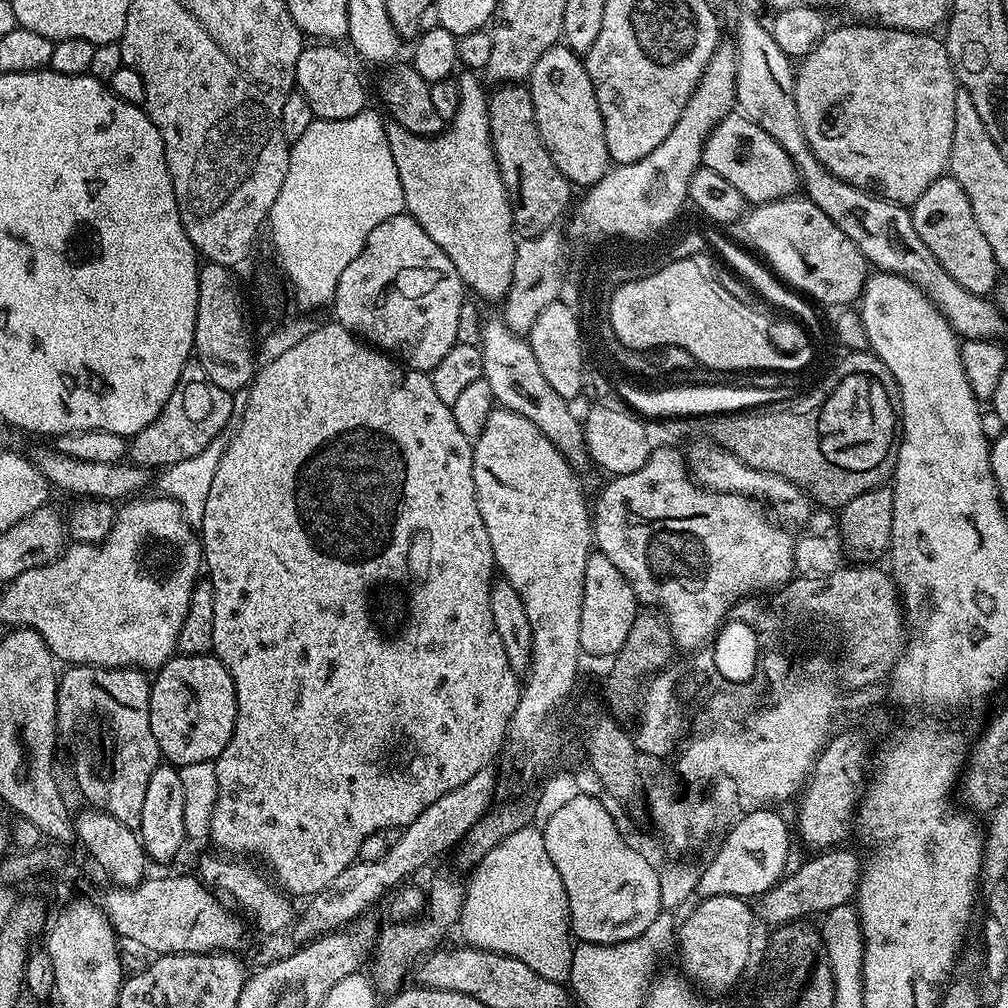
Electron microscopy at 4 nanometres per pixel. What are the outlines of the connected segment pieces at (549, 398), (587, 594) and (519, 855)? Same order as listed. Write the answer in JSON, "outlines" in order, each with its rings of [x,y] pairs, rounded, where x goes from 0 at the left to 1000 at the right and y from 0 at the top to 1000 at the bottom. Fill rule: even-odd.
{"outlines":[[[[481,316],[477,327],[476,350],[480,371],[478,376],[486,379],[486,387],[490,391],[493,402],[505,405],[510,411],[518,411],[518,415],[526,415],[555,448],[563,454],[564,460],[572,466],[584,463],[583,447],[579,441],[579,422],[566,409],[564,398],[558,396],[542,379],[534,358],[530,356],[530,347],[526,347],[523,336],[519,332],[507,329],[500,322],[499,316]]],[[[588,546],[581,554],[581,573],[577,577],[577,613],[575,614],[575,645],[580,652],[583,651],[600,651],[606,653],[610,651],[613,645],[617,645],[617,637],[621,637],[621,629],[629,617],[633,606],[633,596],[625,577],[601,554],[601,550]]],[[[529,819],[506,827],[478,851],[467,869],[454,918],[461,934],[470,940],[514,950],[538,970],[563,973],[569,933],[563,919],[562,879],[542,847],[539,824]]]]}

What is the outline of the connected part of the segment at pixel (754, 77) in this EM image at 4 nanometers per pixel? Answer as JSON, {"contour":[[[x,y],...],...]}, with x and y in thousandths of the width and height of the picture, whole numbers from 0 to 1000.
{"contour":[[[734,14],[731,17],[728,43],[730,45],[730,61],[732,62],[730,101],[733,110],[737,114],[743,115],[752,125],[756,125],[756,129],[760,129],[760,133],[764,133],[764,137],[768,137],[768,141],[772,141],[772,145],[776,145],[776,149],[780,149],[780,153],[784,153],[790,171],[794,174],[794,187],[797,193],[801,194],[804,200],[808,200],[808,204],[812,204],[812,208],[815,208],[815,212],[819,212],[819,216],[823,216],[823,220],[827,220],[827,224],[831,224],[831,228],[835,228],[835,232],[839,232],[839,236],[843,236],[843,240],[847,240],[847,244],[851,244],[851,248],[860,256],[866,267],[894,274],[907,284],[911,284],[911,288],[915,288],[919,292],[919,296],[925,298],[925,303],[937,313],[938,319],[945,325],[949,333],[956,337],[988,337],[992,335],[996,329],[997,311],[993,310],[983,297],[958,288],[958,284],[950,284],[950,280],[946,280],[946,276],[942,276],[942,272],[938,272],[935,260],[931,260],[931,256],[927,256],[927,252],[923,252],[923,244],[919,244],[919,240],[915,240],[915,236],[911,236],[911,228],[907,228],[904,209],[898,203],[878,198],[873,192],[858,190],[856,187],[823,173],[823,169],[819,169],[819,165],[815,165],[815,161],[812,161],[812,157],[808,157],[808,153],[798,136],[796,121],[792,117],[792,105],[788,97],[790,76],[787,64],[782,64],[785,63],[783,56],[776,54],[776,50],[772,50],[772,42],[768,42],[759,21],[757,24],[756,21],[750,20],[754,18],[746,14]]]}

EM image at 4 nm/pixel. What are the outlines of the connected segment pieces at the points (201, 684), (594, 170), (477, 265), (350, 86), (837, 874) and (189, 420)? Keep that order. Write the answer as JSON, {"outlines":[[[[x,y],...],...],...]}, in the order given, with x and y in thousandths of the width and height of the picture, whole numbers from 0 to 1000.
{"outlines":[[[[172,650],[154,668],[149,679],[149,724],[157,736],[160,751],[166,757],[181,762],[194,756],[213,756],[224,744],[234,715],[234,678],[228,673],[224,661],[213,650]]],[[[552,43],[538,54],[534,62],[531,62],[528,71],[523,75],[522,86],[530,105],[534,133],[538,137],[546,157],[550,157],[550,165],[554,165],[556,172],[568,184],[592,183],[603,171],[605,152],[601,145],[597,109],[593,105],[591,90],[585,81],[585,73],[581,69],[578,59],[572,53],[566,52],[559,43]]],[[[460,69],[455,72],[454,82],[454,113],[443,120],[439,131],[433,135],[416,135],[399,125],[386,122],[383,137],[387,141],[387,153],[391,153],[391,165],[395,165],[404,213],[410,214],[415,224],[419,224],[419,228],[423,228],[423,232],[438,244],[438,252],[450,260],[450,268],[454,268],[461,287],[468,289],[469,286],[474,293],[496,300],[504,293],[506,276],[510,276],[510,252],[514,238],[508,225],[508,205],[488,148],[484,112],[486,95],[483,90],[480,92],[481,80],[471,70]]],[[[310,42],[302,47],[300,54],[296,54],[294,87],[304,97],[304,101],[308,101],[313,118],[351,117],[351,113],[362,110],[361,83],[349,64],[350,57],[342,52],[329,42]]],[[[829,839],[824,843],[806,847],[795,861],[788,861],[753,890],[752,909],[753,912],[755,909],[762,919],[785,917],[787,913],[805,910],[805,905],[811,907],[825,905],[827,899],[842,896],[849,888],[849,880],[853,878],[855,853],[852,853],[841,839]]],[[[188,359],[177,375],[173,391],[165,395],[165,403],[161,403],[157,415],[153,415],[153,419],[149,419],[149,423],[142,425],[136,433],[130,434],[127,441],[130,459],[138,464],[162,466],[173,458],[192,454],[192,450],[204,446],[204,442],[223,428],[226,416],[232,413],[230,395],[231,390],[214,383],[198,361]]]]}

